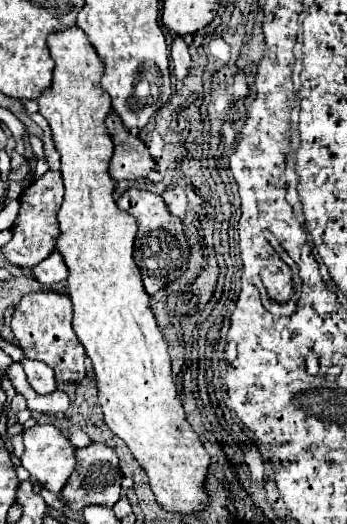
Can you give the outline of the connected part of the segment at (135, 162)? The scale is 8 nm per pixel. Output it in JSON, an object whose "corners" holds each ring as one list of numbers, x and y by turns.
{"corners":[[111,111,105,125,115,143,115,153,113,153,111,167,109,167,111,175,117,181,119,179,147,181,149,171,153,171,153,167,155,167,155,161,151,159,147,145,125,129,125,125,121,123,121,119,117,117,115,111]]}

